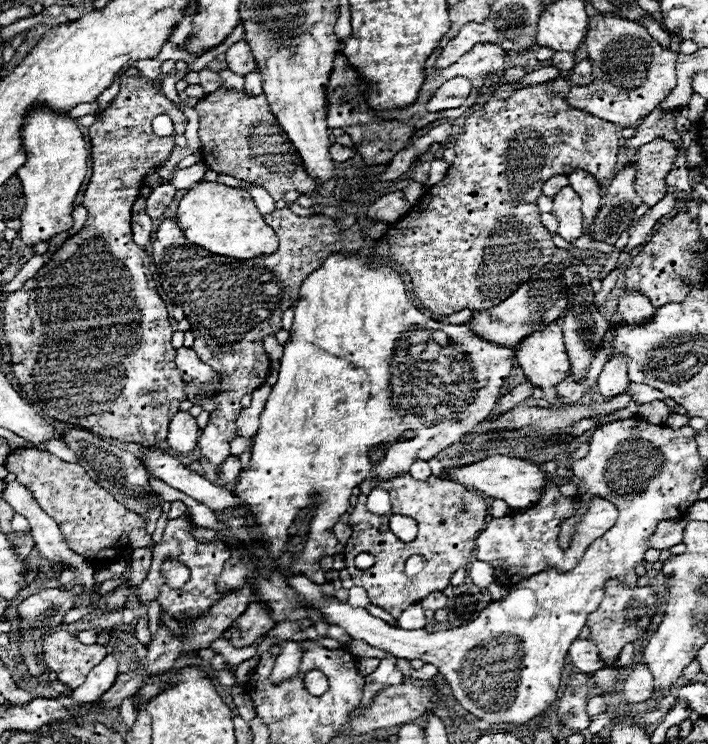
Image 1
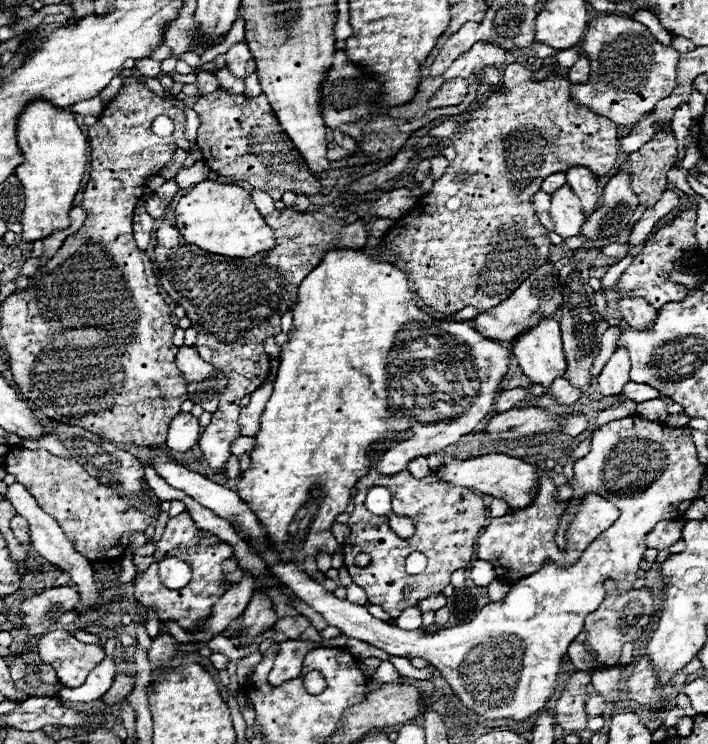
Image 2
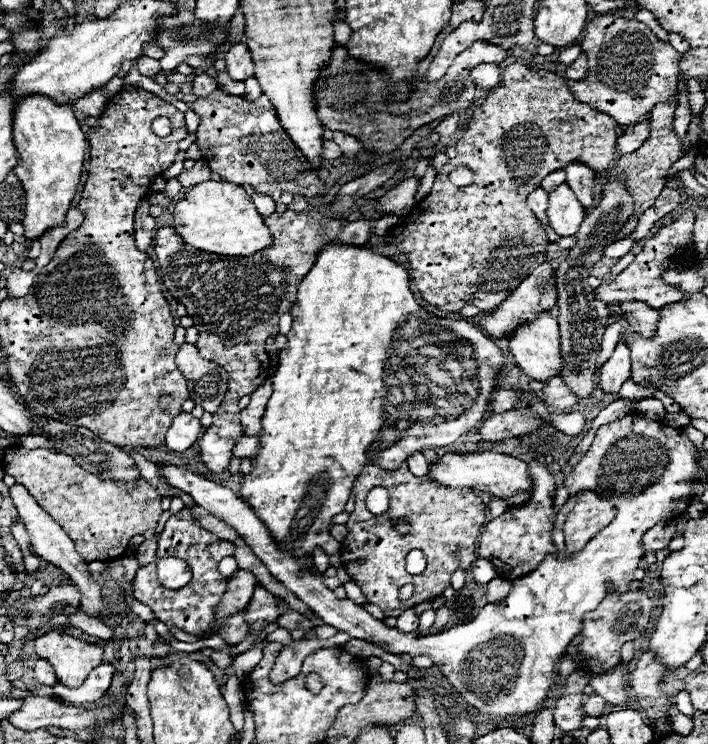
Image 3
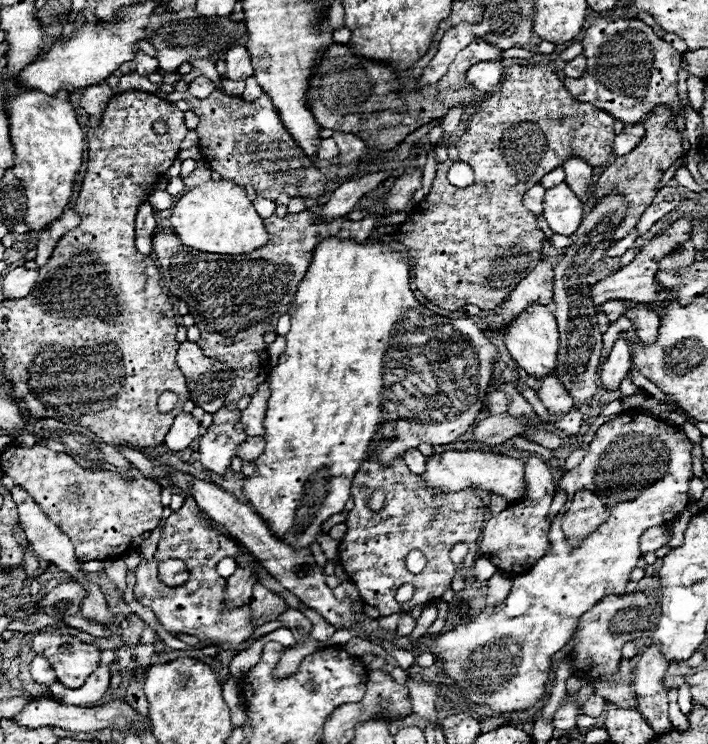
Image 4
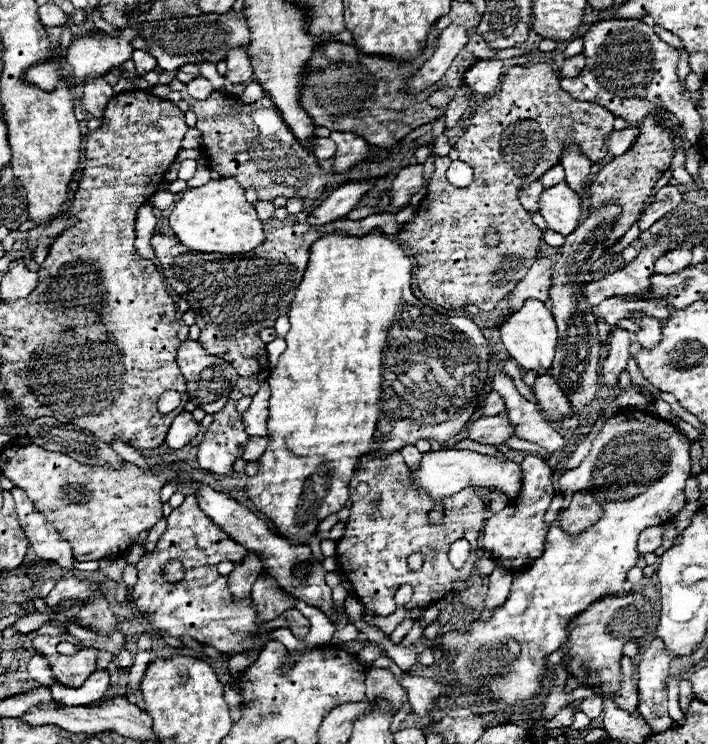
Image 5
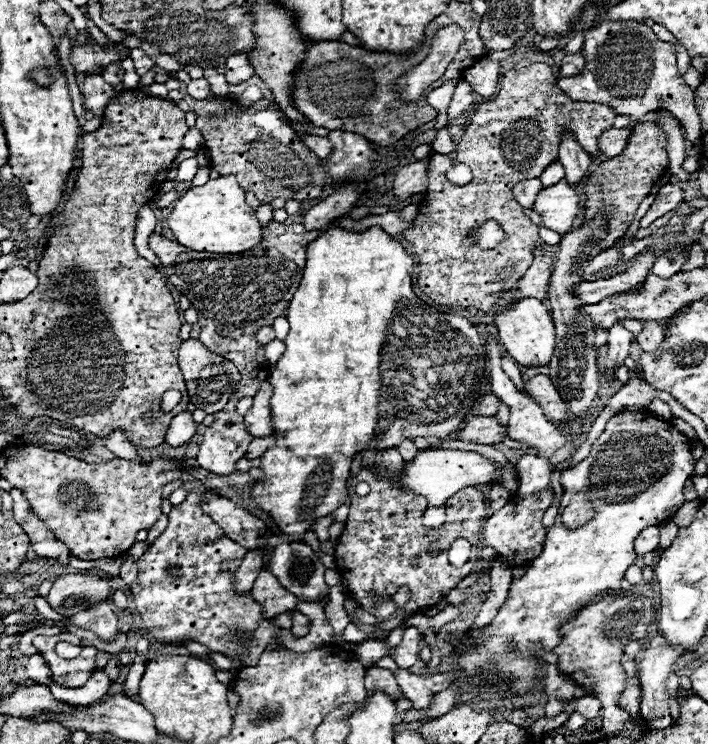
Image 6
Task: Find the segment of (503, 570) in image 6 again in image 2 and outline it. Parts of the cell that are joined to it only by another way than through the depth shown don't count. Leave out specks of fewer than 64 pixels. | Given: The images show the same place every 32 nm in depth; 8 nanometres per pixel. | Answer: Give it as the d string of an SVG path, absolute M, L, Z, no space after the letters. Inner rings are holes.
M494 580L494 582L488 586L488 598L490 598L490 600L502 600L502 598L508 594L508 590L510 590L508 584Z

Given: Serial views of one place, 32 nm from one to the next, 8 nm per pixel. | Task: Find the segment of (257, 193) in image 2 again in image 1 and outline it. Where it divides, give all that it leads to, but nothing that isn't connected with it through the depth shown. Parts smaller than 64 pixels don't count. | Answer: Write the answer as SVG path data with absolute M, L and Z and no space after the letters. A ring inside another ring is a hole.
M250 184L248 192L250 192L250 194L252 194L252 198L256 200L256 206L258 206L258 210L260 210L262 214L268 214L268 212L272 212L272 210L276 208L276 202L272 200L272 196L270 196L262 186Z

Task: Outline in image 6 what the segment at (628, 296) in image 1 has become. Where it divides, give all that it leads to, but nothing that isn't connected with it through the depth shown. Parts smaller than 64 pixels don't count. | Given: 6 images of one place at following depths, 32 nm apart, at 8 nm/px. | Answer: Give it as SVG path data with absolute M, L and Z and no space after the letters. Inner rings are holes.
M642 320L642 322L644 322L644 328L642 328L642 332L638 332L636 340L644 352L654 352L664 340L662 324L656 320Z

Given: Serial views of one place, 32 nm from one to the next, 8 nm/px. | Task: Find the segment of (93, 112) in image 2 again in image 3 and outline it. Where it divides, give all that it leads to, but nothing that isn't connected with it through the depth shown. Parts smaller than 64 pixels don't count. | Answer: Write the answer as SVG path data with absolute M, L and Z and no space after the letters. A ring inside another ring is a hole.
M94 90L92 94L88 94L86 98L80 98L72 104L72 108L76 112L82 112L86 116L100 116L104 112L106 106L100 106L100 90Z

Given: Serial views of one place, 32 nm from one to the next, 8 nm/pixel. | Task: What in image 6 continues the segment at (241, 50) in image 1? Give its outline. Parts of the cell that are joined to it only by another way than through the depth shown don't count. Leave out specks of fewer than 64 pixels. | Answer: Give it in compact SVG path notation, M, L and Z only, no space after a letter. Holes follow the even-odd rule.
M244 52L230 54L226 60L226 80L228 84L242 84L254 76L254 68L248 62L248 56Z

